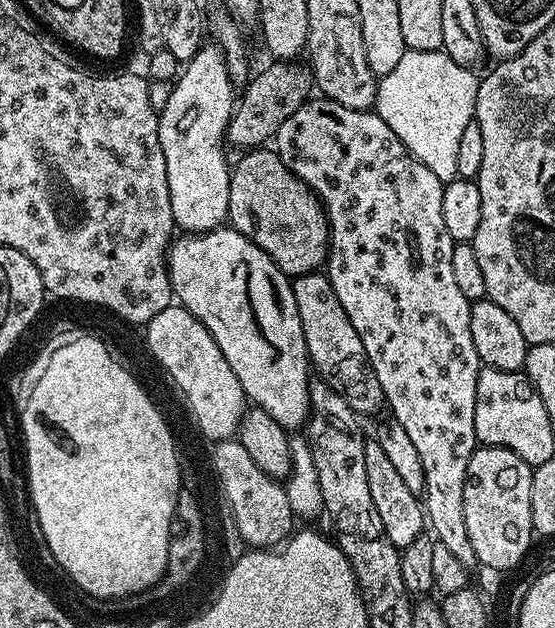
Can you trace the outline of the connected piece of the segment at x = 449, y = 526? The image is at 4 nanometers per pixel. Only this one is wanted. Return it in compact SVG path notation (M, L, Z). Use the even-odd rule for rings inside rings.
M310 98L302 106L298 106L298 110L294 110L294 114L290 114L290 118L286 118L286 122L282 122L282 126L278 126L274 137L274 151L280 161L320 199L320 203L324 205L324 211L328 213L330 243L326 275L334 292L338 294L338 299L342 302L342 307L346 310L351 325L357 330L358 338L362 340L366 358L369 360L374 374L381 382L387 407L389 409L392 407L391 419L398 421L402 430L406 430L406 435L409 436L410 442L414 442L414 447L418 449L418 454L422 458L422 474L424 475L422 503L427 527L439 544L446 546L461 560L462 566L466 566L470 570L475 569L477 562L474 546L470 546L470 534L466 534L464 479L466 478L466 466L470 466L470 458L476 453L478 447L474 430L474 398L478 386L478 374L482 365L478 358L478 350L474 350L474 337L470 335L472 304L466 298L462 298L450 262L454 242L446 230L446 222L442 219L442 194L445 181L440 180L438 174L434 174L434 170L430 170L430 166L426 166L410 154L410 150L400 141L398 134L394 134L394 130L390 130L390 126L386 126L386 122L382 122L382 118L376 111L350 110L327 98Z

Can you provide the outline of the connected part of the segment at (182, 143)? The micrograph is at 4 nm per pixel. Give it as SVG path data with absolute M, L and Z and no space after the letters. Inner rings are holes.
M208 42L196 51L194 58L183 65L172 84L172 93L164 109L158 113L158 142L162 142L162 154L166 158L166 174L170 190L172 223L181 233L199 234L212 232L228 220L230 206L230 160L224 157L228 123L234 107L234 85L228 76L224 53L215 43Z

